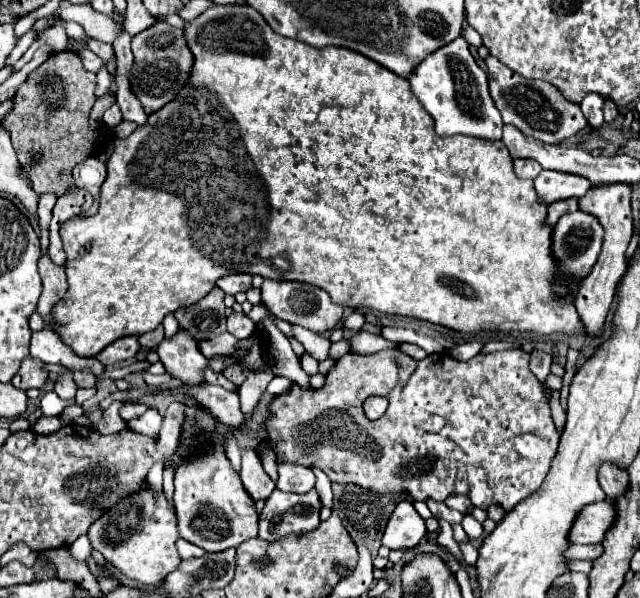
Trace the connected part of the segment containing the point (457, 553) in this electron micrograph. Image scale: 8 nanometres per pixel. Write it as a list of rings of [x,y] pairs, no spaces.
[[[437,518],[439,527],[441,527],[441,533],[437,537],[437,543],[441,547],[447,547],[449,553],[453,553],[453,557],[459,561],[459,565],[465,567],[465,561],[463,561],[463,555],[461,555],[461,549],[459,549],[459,543],[453,539],[453,531],[451,531],[451,523],[445,521],[445,519]]]

